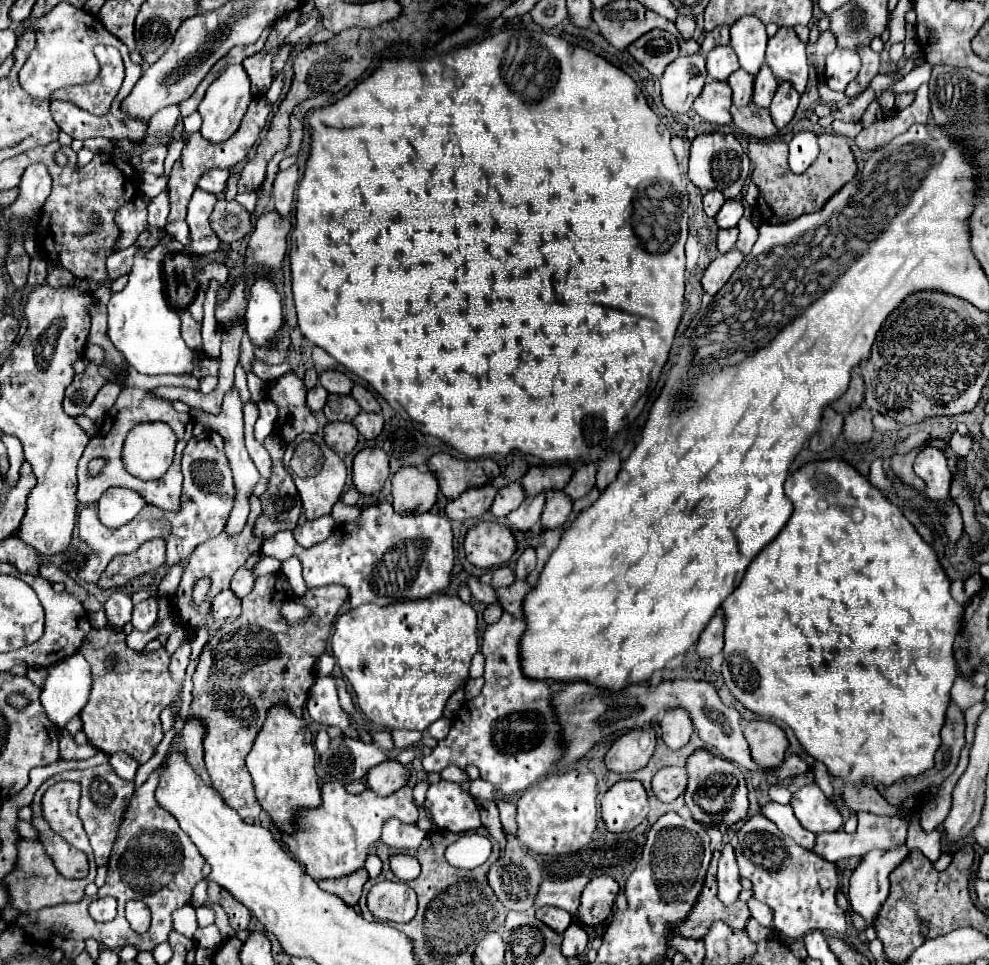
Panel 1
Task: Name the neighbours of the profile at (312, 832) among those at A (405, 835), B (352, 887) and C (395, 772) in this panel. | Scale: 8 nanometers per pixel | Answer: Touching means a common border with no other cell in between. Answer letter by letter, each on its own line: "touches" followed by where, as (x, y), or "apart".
A: touches (394, 819)
B: touches (342, 875)
C: touches (387, 794)

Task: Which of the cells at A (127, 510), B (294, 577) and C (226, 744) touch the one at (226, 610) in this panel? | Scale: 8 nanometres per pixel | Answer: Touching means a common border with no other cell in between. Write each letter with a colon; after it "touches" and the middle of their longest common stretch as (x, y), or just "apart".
A: apart
B: apart
C: touches (235, 618)

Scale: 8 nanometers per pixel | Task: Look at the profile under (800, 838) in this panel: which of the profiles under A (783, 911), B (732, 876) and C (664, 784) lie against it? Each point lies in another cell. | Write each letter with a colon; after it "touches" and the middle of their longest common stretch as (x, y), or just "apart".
A: touches (784, 833)
B: apart
C: apart

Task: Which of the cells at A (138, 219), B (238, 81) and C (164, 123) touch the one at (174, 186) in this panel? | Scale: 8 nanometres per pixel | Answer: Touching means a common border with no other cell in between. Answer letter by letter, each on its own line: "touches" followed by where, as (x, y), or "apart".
A: apart
B: touches (229, 136)
C: apart

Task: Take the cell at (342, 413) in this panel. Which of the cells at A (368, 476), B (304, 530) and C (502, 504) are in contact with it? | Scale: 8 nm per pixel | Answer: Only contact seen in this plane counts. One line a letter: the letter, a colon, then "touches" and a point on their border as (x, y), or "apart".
A: apart
B: apart
C: apart

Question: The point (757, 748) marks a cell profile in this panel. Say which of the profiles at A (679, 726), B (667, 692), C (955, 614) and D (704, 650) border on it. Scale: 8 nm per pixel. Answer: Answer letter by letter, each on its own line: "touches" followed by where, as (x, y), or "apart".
A: apart
B: touches (750, 752)
C: touches (766, 719)
D: apart

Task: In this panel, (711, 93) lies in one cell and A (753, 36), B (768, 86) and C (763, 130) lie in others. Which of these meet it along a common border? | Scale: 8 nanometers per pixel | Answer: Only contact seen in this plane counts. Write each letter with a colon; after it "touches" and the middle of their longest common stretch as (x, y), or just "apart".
A: apart
B: apart
C: touches (730, 112)

